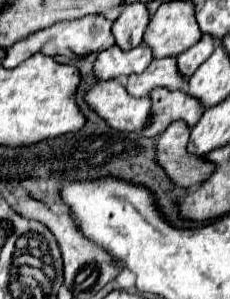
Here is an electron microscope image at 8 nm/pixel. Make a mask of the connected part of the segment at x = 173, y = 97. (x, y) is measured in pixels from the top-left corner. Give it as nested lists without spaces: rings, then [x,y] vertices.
[[[153,89],[149,93],[149,99],[151,99],[151,119],[147,127],[141,131],[143,137],[157,137],[175,119],[183,119],[189,127],[193,127],[203,115],[199,103],[191,101],[191,97],[187,97],[183,91]]]

